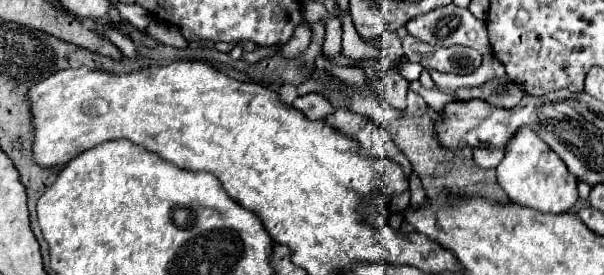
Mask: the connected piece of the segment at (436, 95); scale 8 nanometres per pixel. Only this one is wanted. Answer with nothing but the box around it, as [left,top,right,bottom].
[410,81,452,111]

